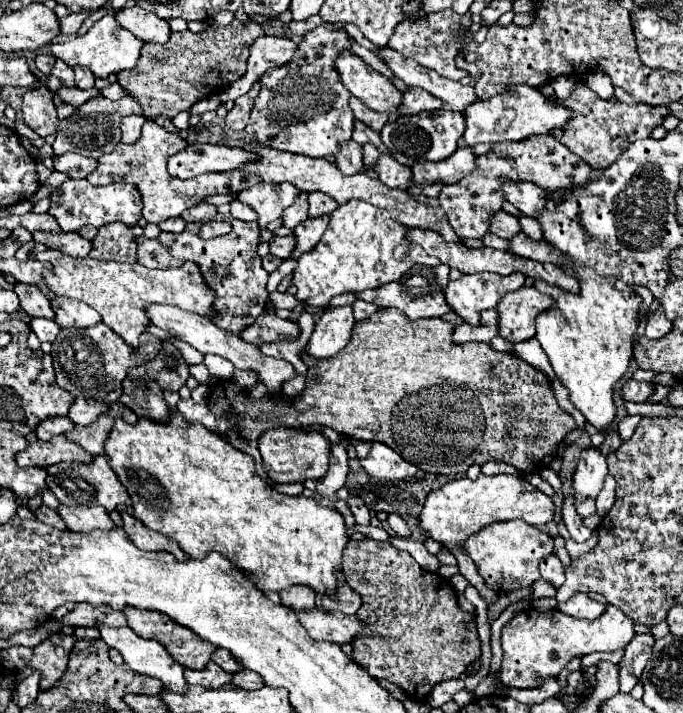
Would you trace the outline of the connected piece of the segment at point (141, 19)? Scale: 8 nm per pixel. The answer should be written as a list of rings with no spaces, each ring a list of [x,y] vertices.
[[[139,7],[121,9],[117,13],[117,21],[145,43],[165,45],[169,41],[169,37],[171,37],[171,27],[169,27],[169,23],[165,19],[157,17],[155,13],[143,11]]]

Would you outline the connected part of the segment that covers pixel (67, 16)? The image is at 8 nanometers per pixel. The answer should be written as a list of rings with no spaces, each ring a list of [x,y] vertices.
[[[57,5],[57,7],[55,7],[55,15],[57,15],[59,23],[61,23],[61,33],[65,33],[65,35],[73,35],[73,33],[77,33],[77,29],[83,25],[83,21],[85,21],[87,17],[93,15],[93,11],[73,13],[73,11],[69,11],[67,7]]]

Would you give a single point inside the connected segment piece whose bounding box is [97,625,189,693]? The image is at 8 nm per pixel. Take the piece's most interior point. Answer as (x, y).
(147, 656)

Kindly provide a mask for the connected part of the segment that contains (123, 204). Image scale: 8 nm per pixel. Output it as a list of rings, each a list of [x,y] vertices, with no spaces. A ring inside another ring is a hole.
[[[71,179],[53,189],[49,213],[55,219],[59,219],[63,231],[79,231],[85,225],[101,227],[115,221],[135,227],[137,221],[143,217],[143,201],[139,191],[131,183],[113,183],[107,187],[95,187],[85,179]]]

